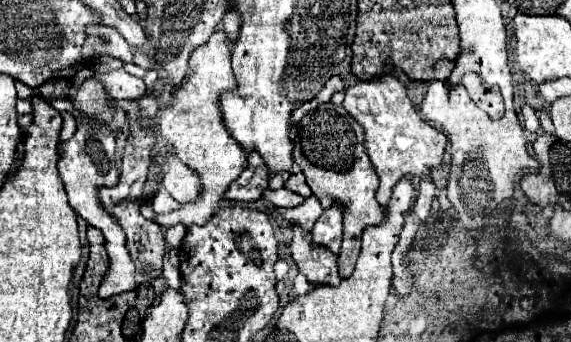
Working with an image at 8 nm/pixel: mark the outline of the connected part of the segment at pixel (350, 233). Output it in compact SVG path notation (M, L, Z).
M322 105L300 119L292 155L296 165L306 175L308 185L312 185L314 195L320 199L320 205L324 209L340 205L344 211L344 239L338 255L338 275L340 279L346 279L352 273L360 253L362 229L380 225L384 219L382 207L374 197L380 179L364 149L364 129L342 105Z

